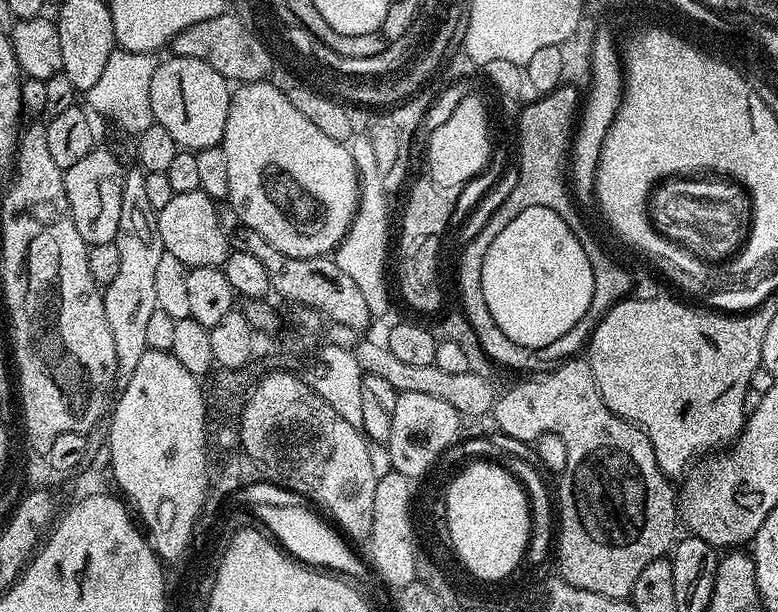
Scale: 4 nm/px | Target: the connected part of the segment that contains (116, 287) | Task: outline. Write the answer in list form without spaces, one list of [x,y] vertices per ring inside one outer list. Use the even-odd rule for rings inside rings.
[[[139,166],[129,167],[124,174],[122,186],[122,210],[124,215],[114,243],[118,246],[118,254],[122,262],[114,282],[103,289],[106,322],[110,322],[110,332],[114,334],[114,354],[116,355],[116,371],[121,377],[134,374],[142,354],[149,351],[146,340],[146,326],[149,325],[150,314],[157,309],[155,298],[155,274],[158,262],[165,252],[164,243],[158,234],[156,212],[146,198],[146,178],[144,169]]]

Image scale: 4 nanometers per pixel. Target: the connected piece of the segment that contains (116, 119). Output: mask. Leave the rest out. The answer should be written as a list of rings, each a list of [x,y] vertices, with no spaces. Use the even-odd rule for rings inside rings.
[[[117,47],[116,51],[110,54],[98,83],[86,94],[89,104],[87,107],[97,117],[105,116],[128,132],[133,134],[144,132],[154,123],[150,110],[150,81],[154,79],[157,63],[157,57],[151,52],[131,52]]]

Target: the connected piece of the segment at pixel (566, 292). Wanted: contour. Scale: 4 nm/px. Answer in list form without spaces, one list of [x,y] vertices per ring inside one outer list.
[[[530,206],[490,242],[482,262],[482,292],[506,338],[539,350],[562,338],[590,310],[594,270],[582,244],[560,215],[546,206]]]

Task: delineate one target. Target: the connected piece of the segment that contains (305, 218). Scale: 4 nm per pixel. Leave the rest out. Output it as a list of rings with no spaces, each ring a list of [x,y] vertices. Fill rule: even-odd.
[[[267,79],[254,80],[233,91],[222,145],[230,181],[227,203],[232,204],[243,227],[258,230],[282,254],[290,258],[328,256],[352,227],[360,199],[360,179],[353,153],[334,138],[326,138],[310,118],[294,110],[287,91],[279,92],[268,83]]]

